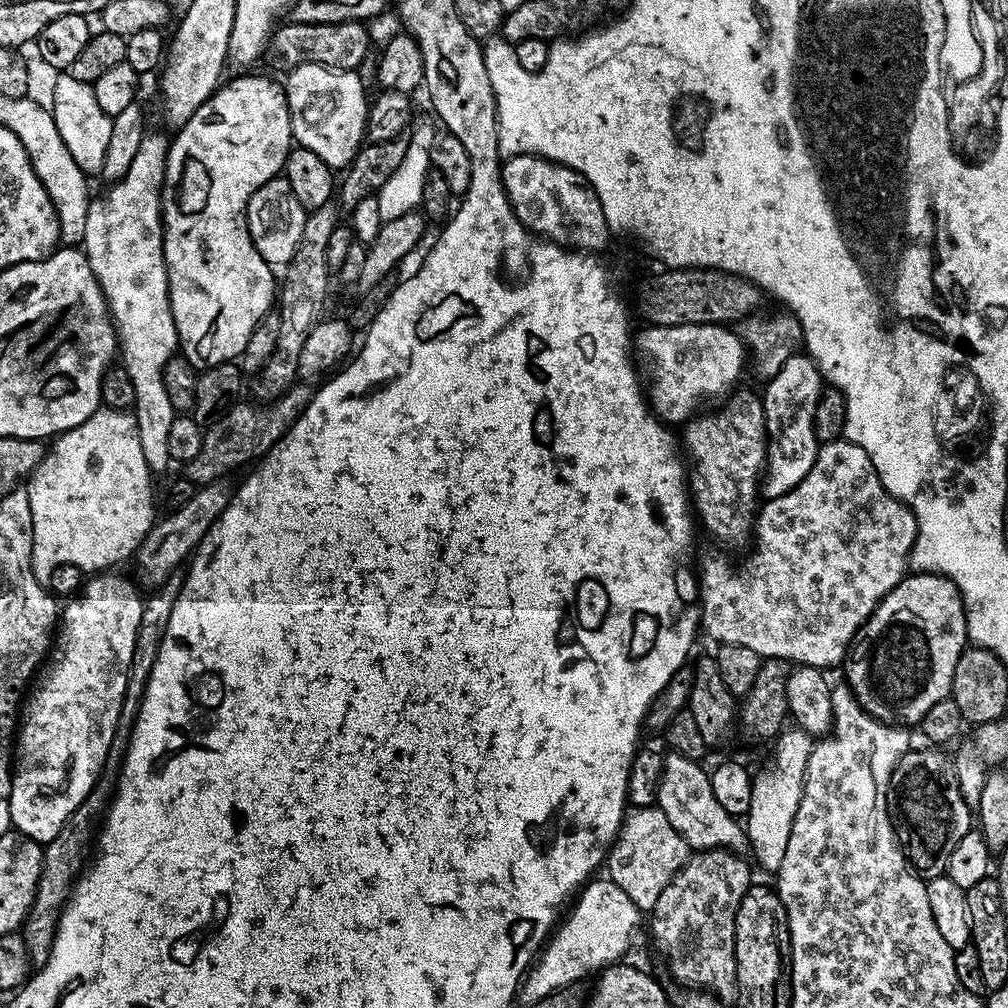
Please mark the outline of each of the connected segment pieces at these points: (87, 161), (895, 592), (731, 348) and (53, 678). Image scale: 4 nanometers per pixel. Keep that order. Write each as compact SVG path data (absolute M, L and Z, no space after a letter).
M60 74L52 84L52 104L50 111L58 126L58 134L70 150L70 158L83 170L85 176L96 178L100 176L102 166L106 162L106 146L110 143L112 117L98 106L98 98L91 84L82 82L70 74Z
M934 572L905 575L882 598L882 602L870 614L870 618L860 625L856 636L848 645L842 671L846 686L854 698L876 720L897 726L919 725L927 711L935 703L951 697L954 666L964 652L968 639L968 623L964 613L964 600L960 597L958 586L950 578L938 576Z
M683 324L645 329L641 336L639 333L635 337L634 344L639 355L641 352L648 359L652 385L647 385L646 396L657 420L669 426L683 425L705 407L707 400L727 397L737 387L735 384L744 372L744 364L746 368L746 345L737 333L736 336L732 333L731 327Z
M112 574L93 575L89 579L92 581L89 584L87 581L65 603L69 603L65 608L63 605L62 623L50 649L50 659L39 673L34 687L27 693L18 720L18 735L14 740L10 818L15 831L26 834L42 846L56 837L70 814L74 814L76 807L96 787L96 775L107 762L108 752L113 751L112 740L116 737L116 727L120 725L120 711L128 685L130 662L134 658L134 642L142 622L144 600L136 593L135 583L132 585L120 576L108 575Z

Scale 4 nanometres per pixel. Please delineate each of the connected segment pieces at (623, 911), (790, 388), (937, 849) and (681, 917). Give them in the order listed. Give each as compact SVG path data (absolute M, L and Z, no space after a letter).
M594 878L579 889L575 900L571 905L572 913L568 917L565 915L564 925L562 920L551 933L518 989L519 1003L521 1000L524 1006L554 994L554 990L559 988L579 985L583 976L591 977L609 964L617 963L623 957L620 955L632 944L632 935L640 924L642 910L630 902L630 897L615 882L607 878Z
M797 354L786 358L782 370L765 384L768 385L762 391L762 399L768 435L768 463L762 477L762 496L764 500L773 500L794 490L794 486L810 474L810 466L814 466L818 447L814 434L814 406L818 406L826 381L811 356Z
M936 746L923 747L917 752L916 749L908 751L894 766L888 780L888 815L892 818L892 829L896 832L896 841L900 843L904 859L917 876L930 881L947 873L954 846L958 846L965 834L973 831L974 812L963 801L949 753Z
M714 848L711 851L697 851L695 854L689 855L688 861L676 871L674 878L666 886L666 890L662 890L662 894L658 894L658 902L654 902L654 906L650 910L652 936L656 939L657 950L664 955L664 960L668 963L669 974L685 989L707 990L725 1002L732 1002L736 999L736 908L742 902L746 890L754 880L751 870L748 869L747 864L742 859L744 858L741 855L727 851L724 848Z

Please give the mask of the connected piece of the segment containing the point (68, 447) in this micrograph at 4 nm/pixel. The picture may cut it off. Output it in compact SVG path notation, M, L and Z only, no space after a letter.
M101 406L97 408L94 415L86 418L86 422L82 422L55 437L51 441L50 447L45 451L42 462L32 472L26 484L28 497L30 498L30 518L34 522L32 569L36 577L42 582L47 582L50 578L50 570L54 570L54 566L62 566L63 564L78 566L81 573L84 574L96 574L101 570L111 569L108 568L111 564L122 563L127 556L128 559L135 557L137 550L140 548L140 543L146 538L146 534L152 529L154 523L154 515L152 516L152 479L154 479L154 473L146 462L146 454L142 454L142 442L139 441L136 418L131 411L119 412L113 408Z

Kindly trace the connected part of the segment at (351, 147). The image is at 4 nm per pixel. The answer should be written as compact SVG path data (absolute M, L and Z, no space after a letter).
M303 64L291 69L288 81L282 84L295 143L314 150L333 170L347 169L366 140L370 96L364 93L360 74L356 70L328 68L325 64Z

